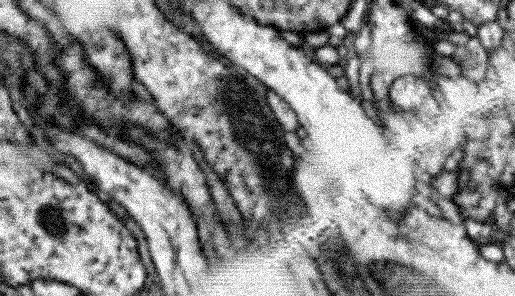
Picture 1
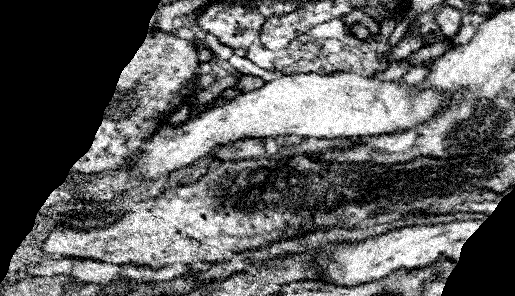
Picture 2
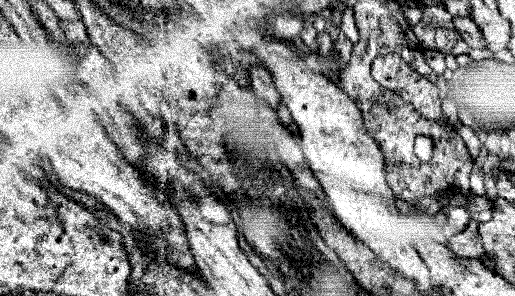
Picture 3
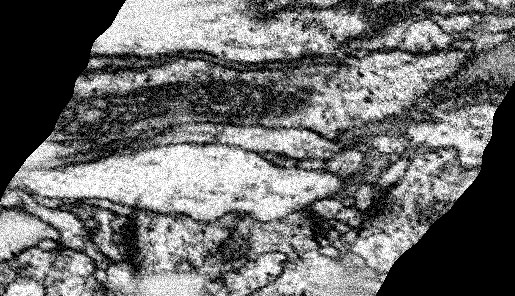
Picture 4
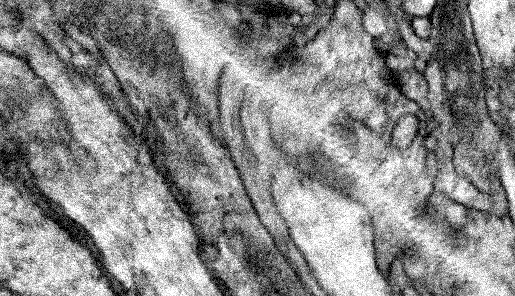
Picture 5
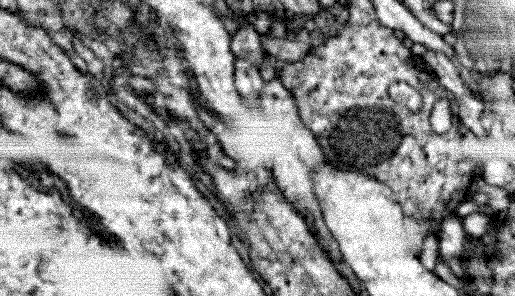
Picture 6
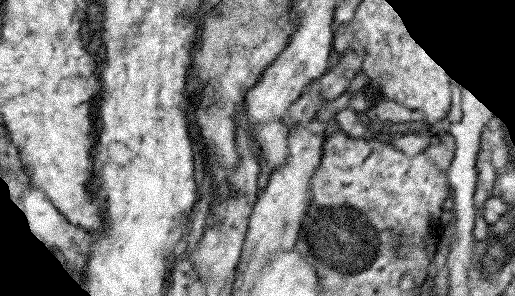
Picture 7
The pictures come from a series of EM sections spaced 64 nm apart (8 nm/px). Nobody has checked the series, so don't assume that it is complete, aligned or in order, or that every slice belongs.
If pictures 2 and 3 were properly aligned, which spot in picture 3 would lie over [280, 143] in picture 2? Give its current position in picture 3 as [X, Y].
[287, 130]

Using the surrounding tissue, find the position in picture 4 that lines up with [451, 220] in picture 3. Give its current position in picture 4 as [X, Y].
[111, 244]

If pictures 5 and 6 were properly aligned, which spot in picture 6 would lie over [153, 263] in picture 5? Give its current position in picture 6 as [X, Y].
[184, 261]

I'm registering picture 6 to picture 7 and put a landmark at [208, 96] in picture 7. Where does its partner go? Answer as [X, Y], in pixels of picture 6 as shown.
[178, 134]

